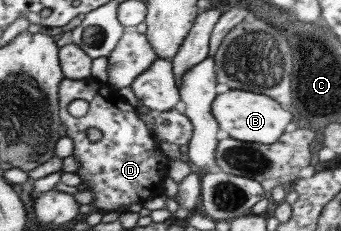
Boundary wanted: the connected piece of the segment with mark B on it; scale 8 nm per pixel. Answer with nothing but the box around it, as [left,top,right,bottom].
[210,89,291,144]

